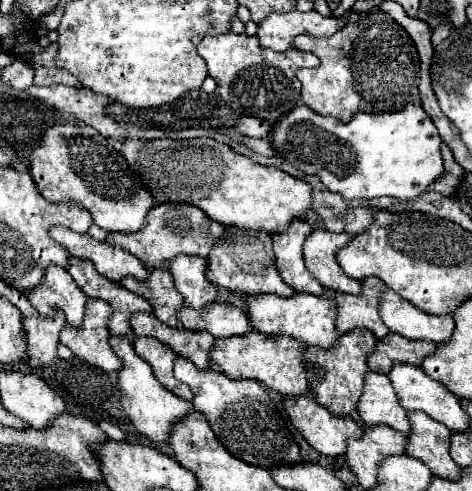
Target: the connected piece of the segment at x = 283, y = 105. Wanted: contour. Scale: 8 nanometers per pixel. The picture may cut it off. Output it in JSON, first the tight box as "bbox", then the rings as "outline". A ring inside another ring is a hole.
{"bbox":[198,33,318,123],"outline":[[[224,33],[224,35],[206,35],[200,45],[198,45],[198,55],[206,61],[208,65],[208,75],[216,81],[216,93],[226,101],[226,103],[244,103],[244,111],[248,117],[258,117],[274,123],[280,119],[280,115],[286,115],[300,103],[300,81],[296,79],[296,71],[304,67],[318,67],[318,59],[312,53],[302,53],[298,49],[286,51],[286,53],[276,53],[272,49],[264,49],[258,43],[258,37],[248,37],[246,33],[236,35],[236,33]]]}

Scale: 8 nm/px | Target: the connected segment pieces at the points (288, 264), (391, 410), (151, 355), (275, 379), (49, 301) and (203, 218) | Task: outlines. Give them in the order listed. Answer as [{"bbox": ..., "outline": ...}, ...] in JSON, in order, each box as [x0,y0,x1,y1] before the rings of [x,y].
[{"bbox":[272,219,322,295],"outline":[[[296,219],[288,231],[272,235],[274,255],[276,255],[276,269],[282,275],[284,283],[290,285],[294,291],[322,295],[322,285],[312,277],[312,273],[304,267],[302,243],[312,233],[310,223],[304,219]]]},{"bbox":[356,371,410,433],"outline":[[[368,371],[356,411],[366,425],[388,425],[396,431],[410,433],[406,411],[400,407],[398,397],[392,391],[392,383],[386,375]]]},{"bbox":[134,337,192,401],"outline":[[[138,337],[134,339],[134,351],[146,359],[150,363],[150,367],[154,369],[154,375],[156,379],[168,389],[172,391],[174,395],[186,399],[186,401],[192,401],[192,391],[188,389],[188,385],[184,383],[178,383],[174,379],[174,373],[172,373],[172,367],[174,367],[174,359],[176,359],[176,353],[172,351],[172,347],[160,343],[158,339],[152,339],[152,337]]]},{"bbox":[210,331,308,395],"outline":[[[252,331],[250,335],[238,335],[228,339],[214,339],[214,349],[210,351],[212,363],[216,363],[222,373],[226,373],[232,379],[256,379],[258,383],[278,391],[280,395],[304,395],[308,393],[306,373],[302,365],[302,345],[296,339],[268,339],[268,335],[260,335]]]},{"bbox":[24,267,88,327],"outline":[[[48,267],[40,287],[24,291],[24,295],[40,315],[48,317],[48,307],[60,307],[72,327],[82,325],[88,297],[80,291],[64,267]]]},{"bbox":[106,203,224,267],"outline":[[[160,203],[148,211],[148,219],[142,227],[142,231],[132,233],[108,233],[106,243],[124,247],[128,253],[138,257],[146,267],[168,267],[168,261],[176,255],[182,255],[178,251],[206,251],[206,253],[184,253],[184,255],[198,255],[208,257],[208,251],[216,243],[216,239],[224,233],[224,225],[212,221],[204,211],[200,211],[194,205],[186,203]]]}]

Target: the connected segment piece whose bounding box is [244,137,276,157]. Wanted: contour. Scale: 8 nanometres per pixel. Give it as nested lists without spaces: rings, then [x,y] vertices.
[[[246,137],[244,143],[248,143],[248,147],[250,147],[252,151],[256,151],[256,153],[260,153],[260,155],[264,155],[264,157],[276,155],[274,145],[272,145],[270,141],[266,141],[266,139],[250,139],[250,137]]]

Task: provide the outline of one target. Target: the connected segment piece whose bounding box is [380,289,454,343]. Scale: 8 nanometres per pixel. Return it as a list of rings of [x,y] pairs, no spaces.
[[[388,289],[380,299],[380,317],[386,327],[408,339],[444,343],[454,333],[452,315],[428,315]]]

